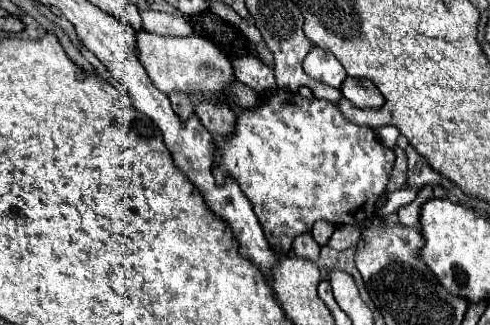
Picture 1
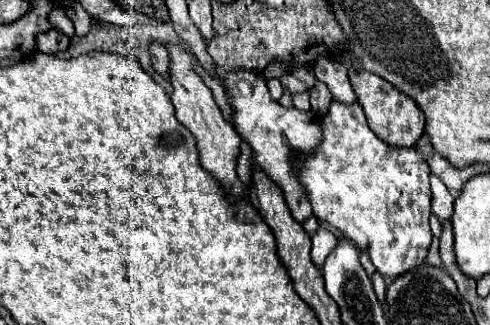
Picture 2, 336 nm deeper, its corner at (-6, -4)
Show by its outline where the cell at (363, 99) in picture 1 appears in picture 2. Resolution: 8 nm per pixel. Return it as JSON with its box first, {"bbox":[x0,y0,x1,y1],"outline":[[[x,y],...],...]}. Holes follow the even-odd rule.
{"bbox":[350,71,426,147],"outline":[[[350,71],[350,83],[354,87],[354,93],[358,95],[358,103],[362,105],[370,129],[388,145],[392,147],[414,147],[416,141],[424,135],[426,129],[426,117],[418,109],[418,105],[398,91],[394,85],[384,81],[382,77],[368,73],[368,71]]]}

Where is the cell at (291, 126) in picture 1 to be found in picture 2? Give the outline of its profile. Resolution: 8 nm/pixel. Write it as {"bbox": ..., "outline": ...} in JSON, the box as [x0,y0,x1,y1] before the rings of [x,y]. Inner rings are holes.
{"bbox":[300,101,432,281],"outline":[[[332,101],[328,113],[320,117],[320,125],[324,131],[324,139],[308,157],[308,161],[300,163],[300,183],[308,191],[308,199],[312,203],[314,215],[320,221],[330,223],[334,229],[344,233],[358,249],[370,255],[376,271],[386,279],[394,281],[402,273],[420,267],[426,261],[428,247],[432,241],[428,211],[430,205],[430,167],[420,157],[418,149],[410,147],[388,147],[382,139],[378,139],[366,123],[366,115],[358,103],[344,105]]]}

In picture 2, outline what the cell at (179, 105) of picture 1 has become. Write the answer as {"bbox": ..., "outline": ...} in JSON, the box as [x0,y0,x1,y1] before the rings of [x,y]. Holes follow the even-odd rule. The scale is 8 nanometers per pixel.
{"bbox":[150,43,170,77],"outline":[[[150,43],[150,61],[152,61],[152,67],[156,69],[156,73],[160,73],[162,77],[170,77],[168,75],[168,51],[166,51],[166,47],[162,45],[162,43]]]}

